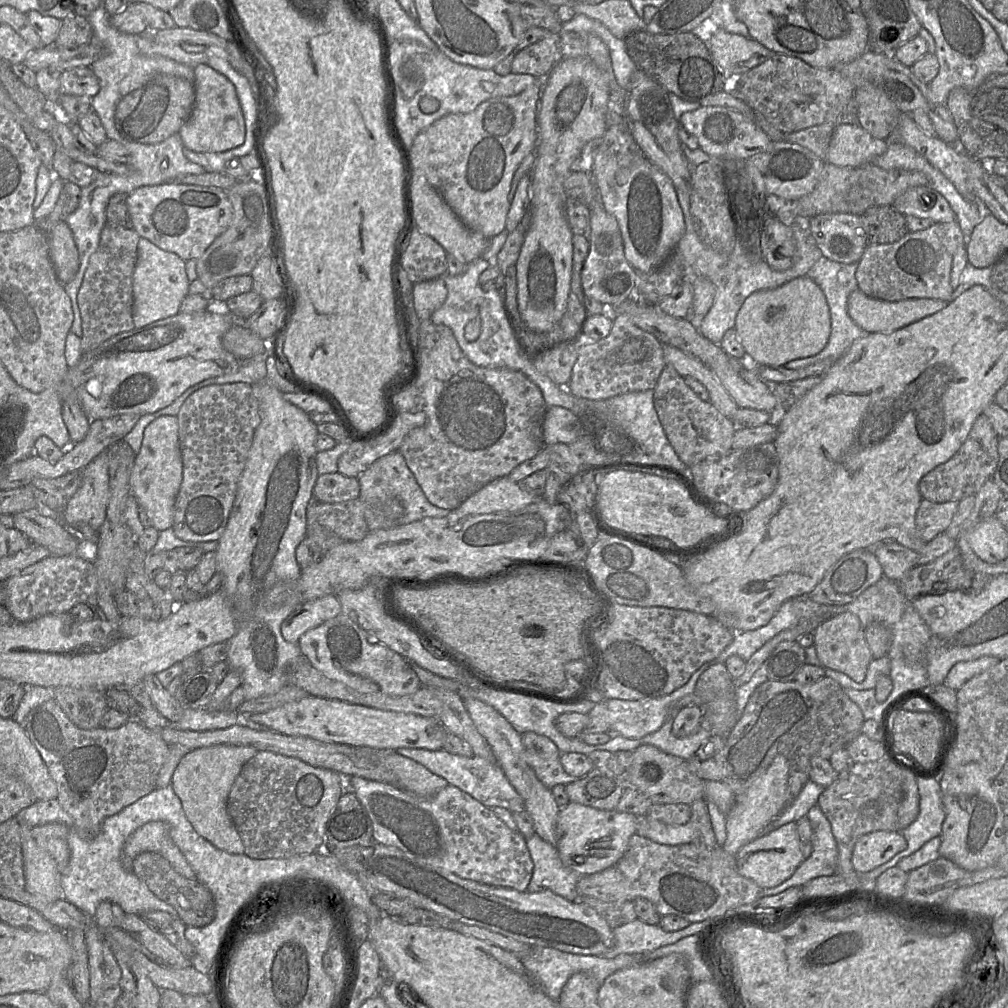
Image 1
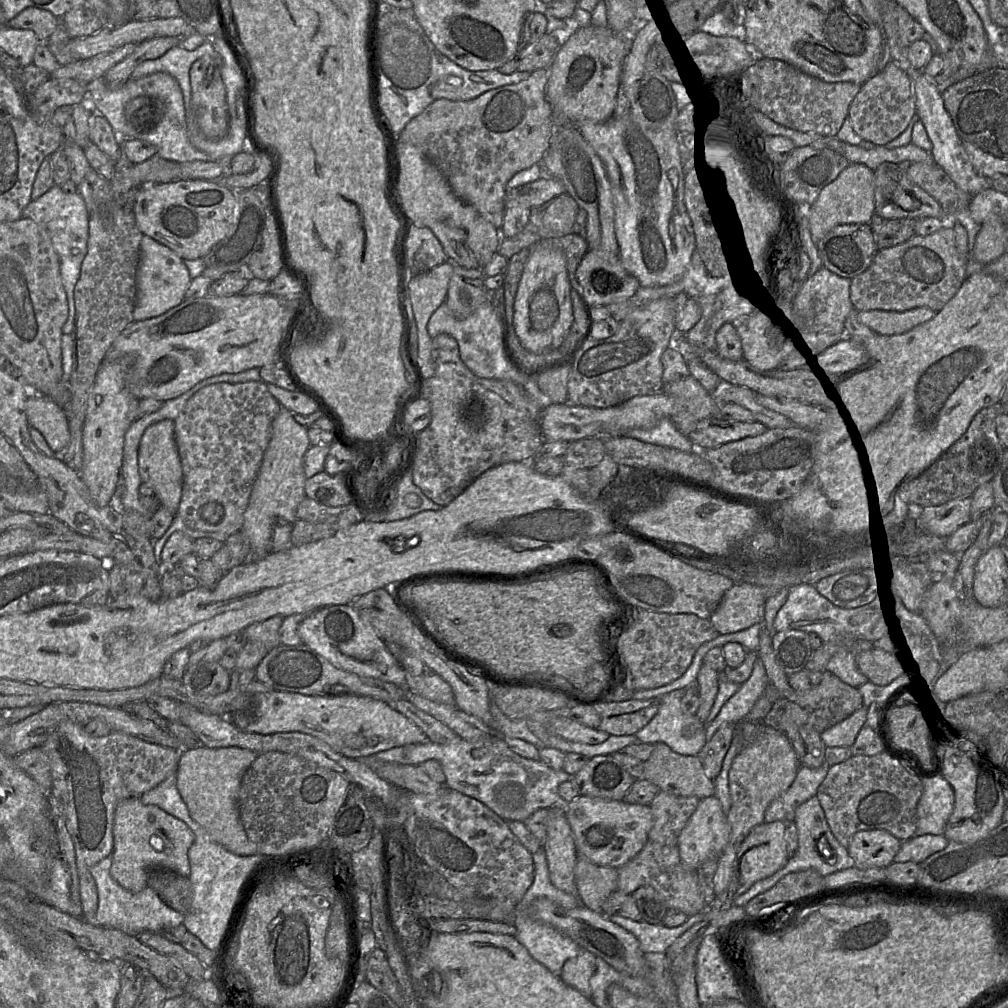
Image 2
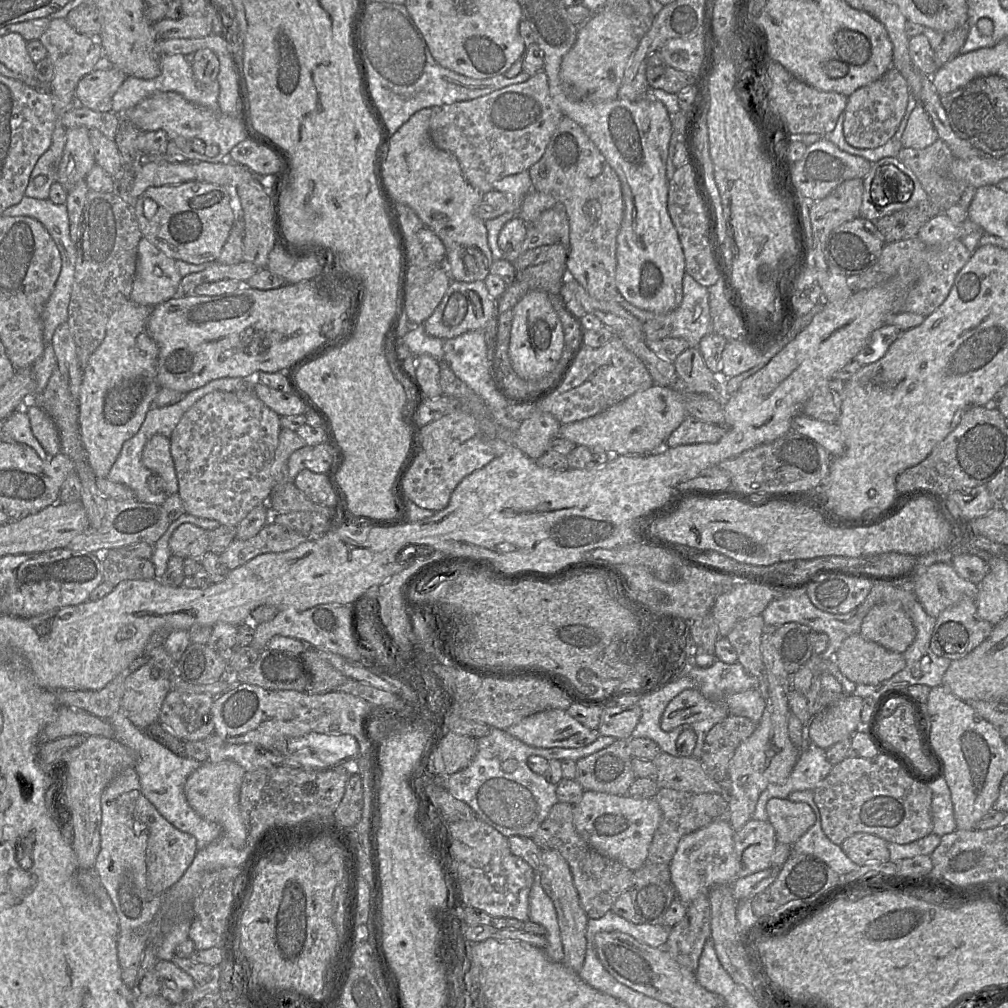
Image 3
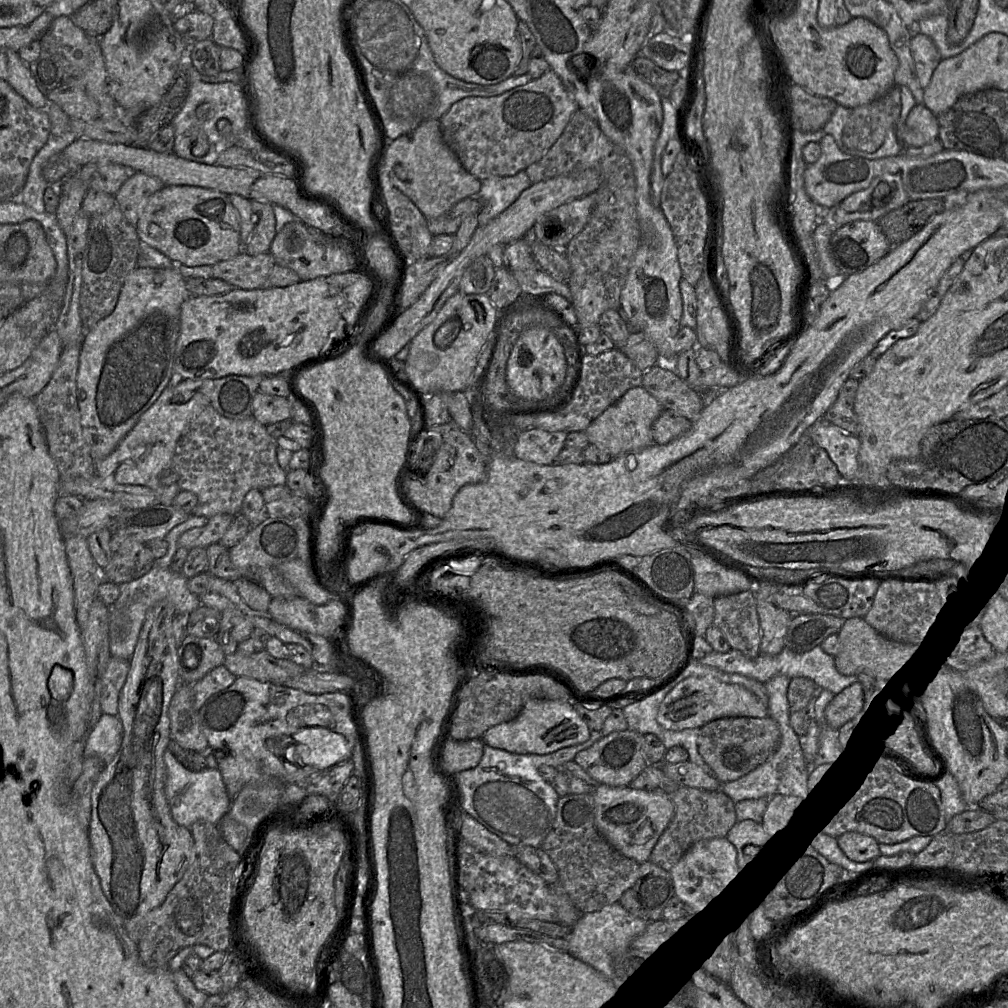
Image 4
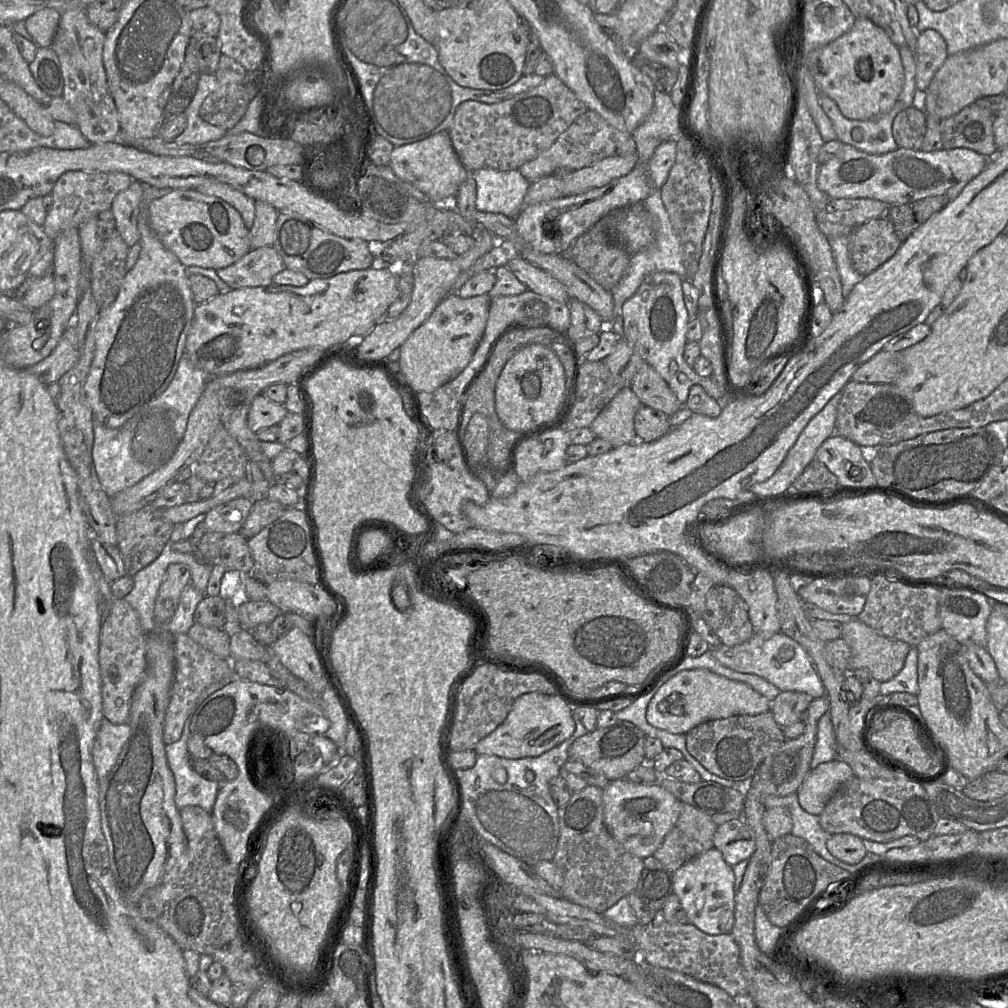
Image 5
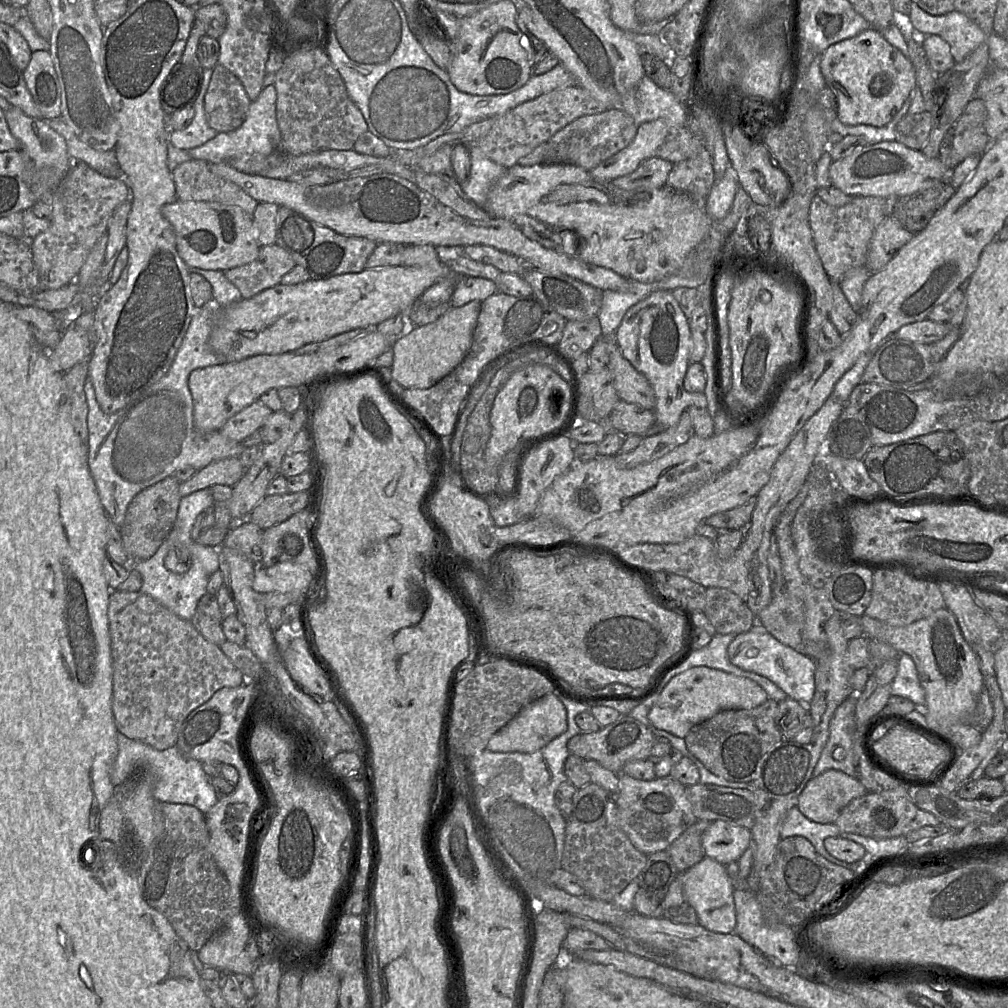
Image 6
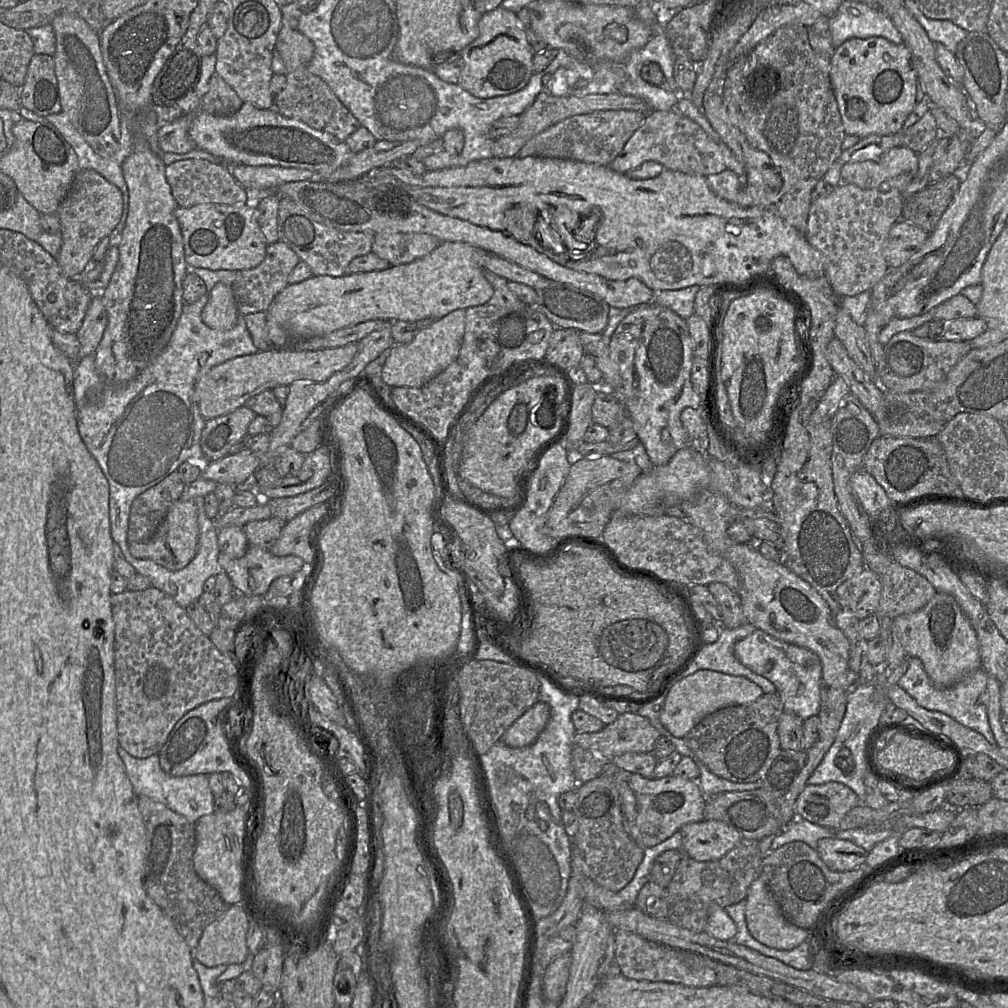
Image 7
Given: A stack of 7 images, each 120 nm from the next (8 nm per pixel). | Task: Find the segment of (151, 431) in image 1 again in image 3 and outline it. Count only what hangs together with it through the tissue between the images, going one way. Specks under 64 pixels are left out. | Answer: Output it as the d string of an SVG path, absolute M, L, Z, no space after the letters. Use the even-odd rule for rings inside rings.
M161 434L154 435L145 445L142 453L143 464L159 475L165 483L165 492L178 493L178 479L171 454L170 438Z

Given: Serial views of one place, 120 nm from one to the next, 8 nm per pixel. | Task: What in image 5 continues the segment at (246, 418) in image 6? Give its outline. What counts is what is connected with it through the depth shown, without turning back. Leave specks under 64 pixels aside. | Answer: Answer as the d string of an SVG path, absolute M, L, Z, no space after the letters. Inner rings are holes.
M259 394L253 400L248 413L248 426L254 433L273 425L279 425L288 411L285 404L281 405Z

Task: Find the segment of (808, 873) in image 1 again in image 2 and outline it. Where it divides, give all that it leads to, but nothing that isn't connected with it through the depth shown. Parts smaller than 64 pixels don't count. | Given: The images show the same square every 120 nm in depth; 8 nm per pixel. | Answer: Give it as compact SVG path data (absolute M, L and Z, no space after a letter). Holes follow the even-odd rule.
M816 796L811 797L795 811L794 823L798 833L798 847L795 853L788 858L787 863L773 875L760 880L763 885L759 887L759 894L773 887L785 875L801 870L814 869L820 875L827 876L840 870L853 867L853 862L848 854L847 848L843 847L835 838L827 823L825 813ZM819 819L819 822L817 821ZM820 835L823 835L825 841L818 841Z

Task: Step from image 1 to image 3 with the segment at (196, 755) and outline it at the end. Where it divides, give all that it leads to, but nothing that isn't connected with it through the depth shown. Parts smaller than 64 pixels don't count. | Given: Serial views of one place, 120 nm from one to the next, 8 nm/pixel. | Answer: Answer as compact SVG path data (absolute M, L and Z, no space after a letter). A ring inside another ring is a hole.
M208 761L188 776L184 786L185 796L194 811L205 820L219 824L223 835L237 849L247 845L247 830L239 809L240 789L245 773L243 767L232 761L220 763Z

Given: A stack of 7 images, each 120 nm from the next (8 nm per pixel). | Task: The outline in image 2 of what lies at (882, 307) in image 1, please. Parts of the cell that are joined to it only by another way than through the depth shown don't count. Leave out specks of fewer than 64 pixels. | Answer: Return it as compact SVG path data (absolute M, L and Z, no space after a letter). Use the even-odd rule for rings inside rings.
M928 307L906 311L865 310L859 311L858 320L878 334L893 335L906 332L929 321L936 312Z

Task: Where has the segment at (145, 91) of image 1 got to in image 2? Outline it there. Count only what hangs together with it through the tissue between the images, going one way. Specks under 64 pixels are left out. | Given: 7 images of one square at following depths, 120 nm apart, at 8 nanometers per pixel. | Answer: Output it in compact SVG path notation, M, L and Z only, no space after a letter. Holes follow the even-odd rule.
M139 96L129 102L125 114L128 124L137 132L148 133L154 130L165 112L162 100L155 96Z

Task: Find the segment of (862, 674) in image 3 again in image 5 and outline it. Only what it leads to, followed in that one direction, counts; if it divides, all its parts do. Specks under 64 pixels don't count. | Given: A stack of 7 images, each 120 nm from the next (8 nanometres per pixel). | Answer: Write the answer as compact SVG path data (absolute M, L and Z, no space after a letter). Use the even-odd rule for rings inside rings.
M859 619L843 624L842 638L852 650L849 671L867 669L880 682L888 681L900 672L912 647L884 636Z

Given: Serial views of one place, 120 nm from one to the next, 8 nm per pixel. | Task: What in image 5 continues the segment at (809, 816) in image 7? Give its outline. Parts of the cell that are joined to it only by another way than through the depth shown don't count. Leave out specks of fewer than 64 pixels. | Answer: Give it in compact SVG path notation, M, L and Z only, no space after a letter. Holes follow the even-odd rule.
M836 758L811 769L797 791L801 807L808 813L820 815L839 787L854 776L850 765Z

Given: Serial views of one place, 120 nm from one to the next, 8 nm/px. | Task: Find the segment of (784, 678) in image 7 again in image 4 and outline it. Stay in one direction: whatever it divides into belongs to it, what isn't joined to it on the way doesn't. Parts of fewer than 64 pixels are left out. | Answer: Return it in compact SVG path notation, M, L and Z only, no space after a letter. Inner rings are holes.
M820 646L804 653L795 653L784 647L777 655L770 656L759 654L755 658L748 658L740 651L733 649L726 653L712 651L706 657L698 661L701 664L715 667L723 672L740 674L756 679L762 683L779 675L784 675L789 678L806 677L811 679L819 689L827 689L834 695L858 681L855 675L846 676L841 674L835 667L834 657L826 654Z

